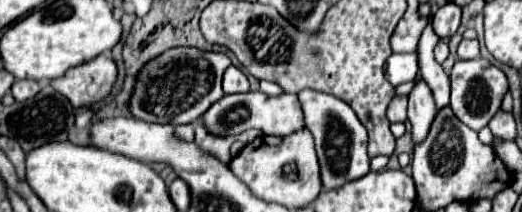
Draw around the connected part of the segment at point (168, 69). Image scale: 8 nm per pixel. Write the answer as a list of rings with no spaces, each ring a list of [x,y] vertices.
[[[176,47],[154,61],[146,63],[138,75],[136,91],[130,101],[130,111],[136,119],[150,123],[194,123],[212,103],[216,103],[222,91],[222,75],[230,67],[230,59],[224,53],[200,51],[192,47]]]

